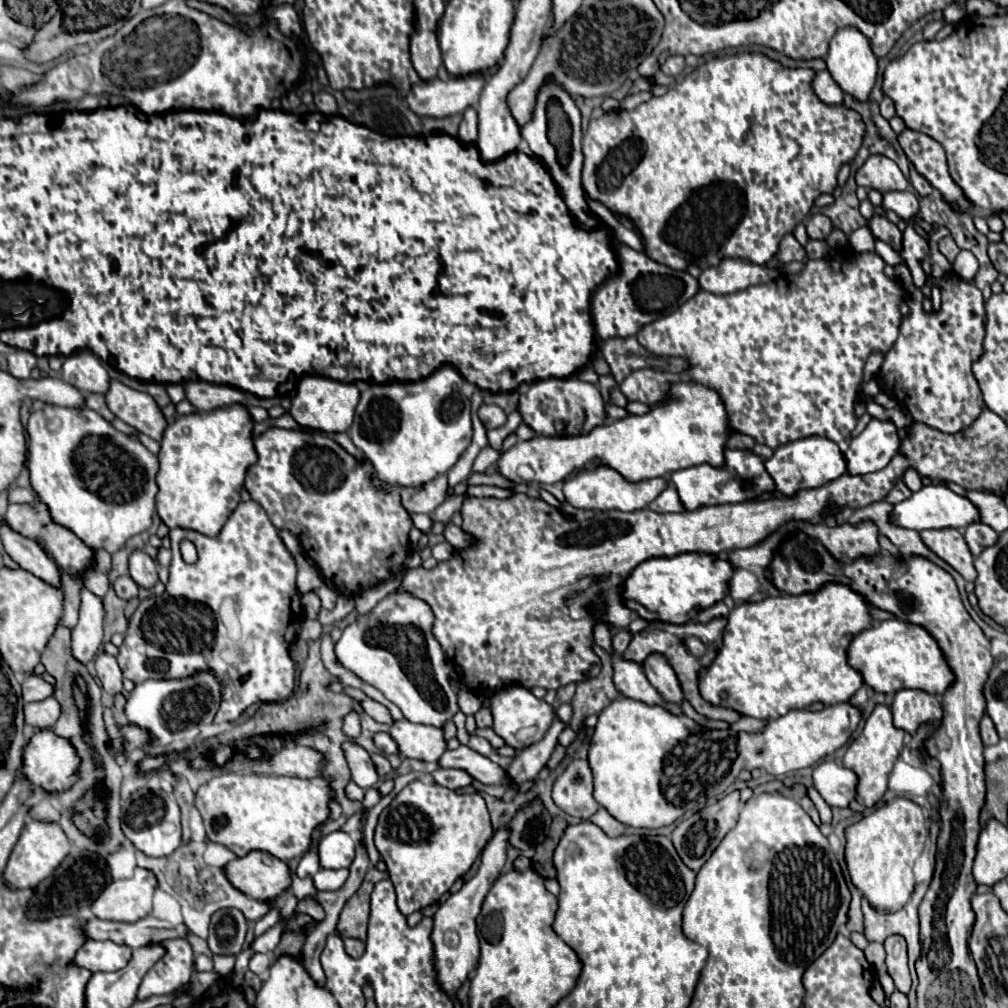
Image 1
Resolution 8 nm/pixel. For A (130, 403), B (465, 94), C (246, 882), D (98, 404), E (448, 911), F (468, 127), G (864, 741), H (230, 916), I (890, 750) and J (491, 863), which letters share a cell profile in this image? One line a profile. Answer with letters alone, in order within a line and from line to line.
A
B
C
D
E J
F
G I
H

